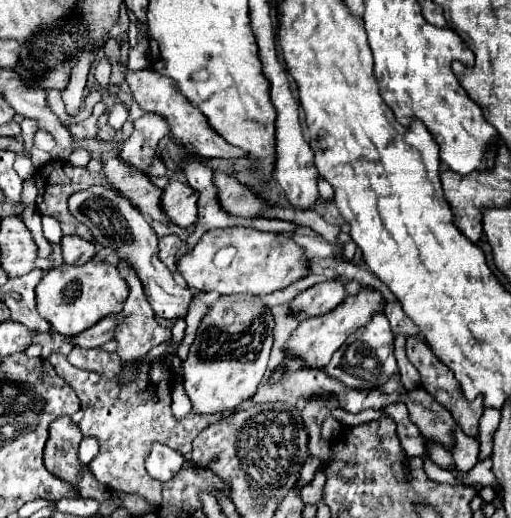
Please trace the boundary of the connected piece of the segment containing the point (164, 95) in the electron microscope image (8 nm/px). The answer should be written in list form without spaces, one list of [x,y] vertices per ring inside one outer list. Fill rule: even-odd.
[[[131,72],[127,74],[129,82],[131,82],[131,92],[133,98],[139,102],[141,110],[147,112],[157,112],[161,116],[167,118],[169,128],[171,128],[171,136],[175,140],[179,140],[187,150],[191,150],[195,156],[201,158],[243,158],[245,152],[241,148],[231,146],[227,140],[223,140],[223,136],[219,136],[207,122],[207,118],[203,116],[203,112],[199,108],[195,108],[177,88],[175,80],[157,74],[157,72]]]

